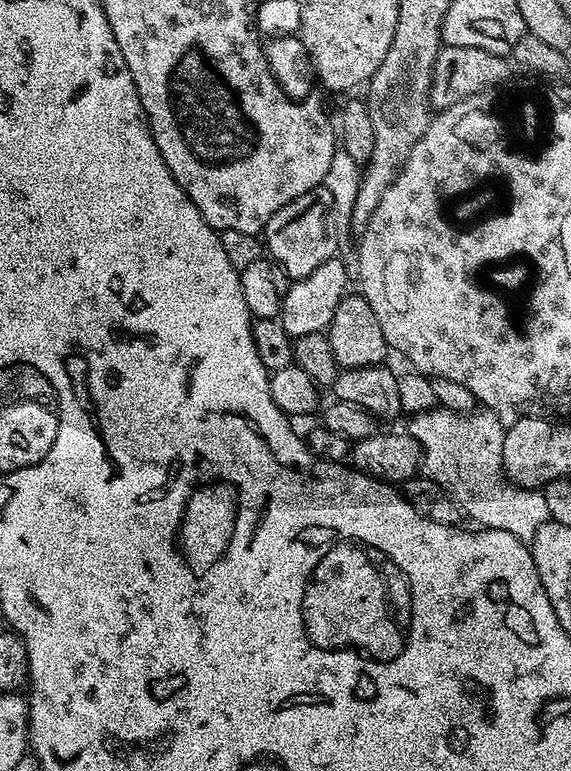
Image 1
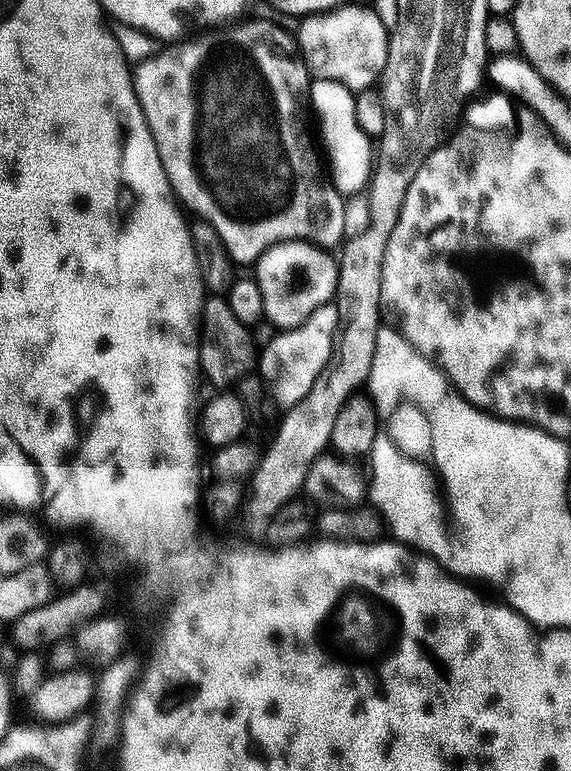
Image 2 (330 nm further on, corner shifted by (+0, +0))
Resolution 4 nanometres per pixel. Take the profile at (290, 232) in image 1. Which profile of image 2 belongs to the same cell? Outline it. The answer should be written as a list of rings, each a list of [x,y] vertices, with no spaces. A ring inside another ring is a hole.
[[[284,240],[267,248],[254,265],[254,278],[262,290],[264,319],[278,330],[293,328],[303,322],[318,306],[336,295],[338,260],[331,251],[306,240]]]

